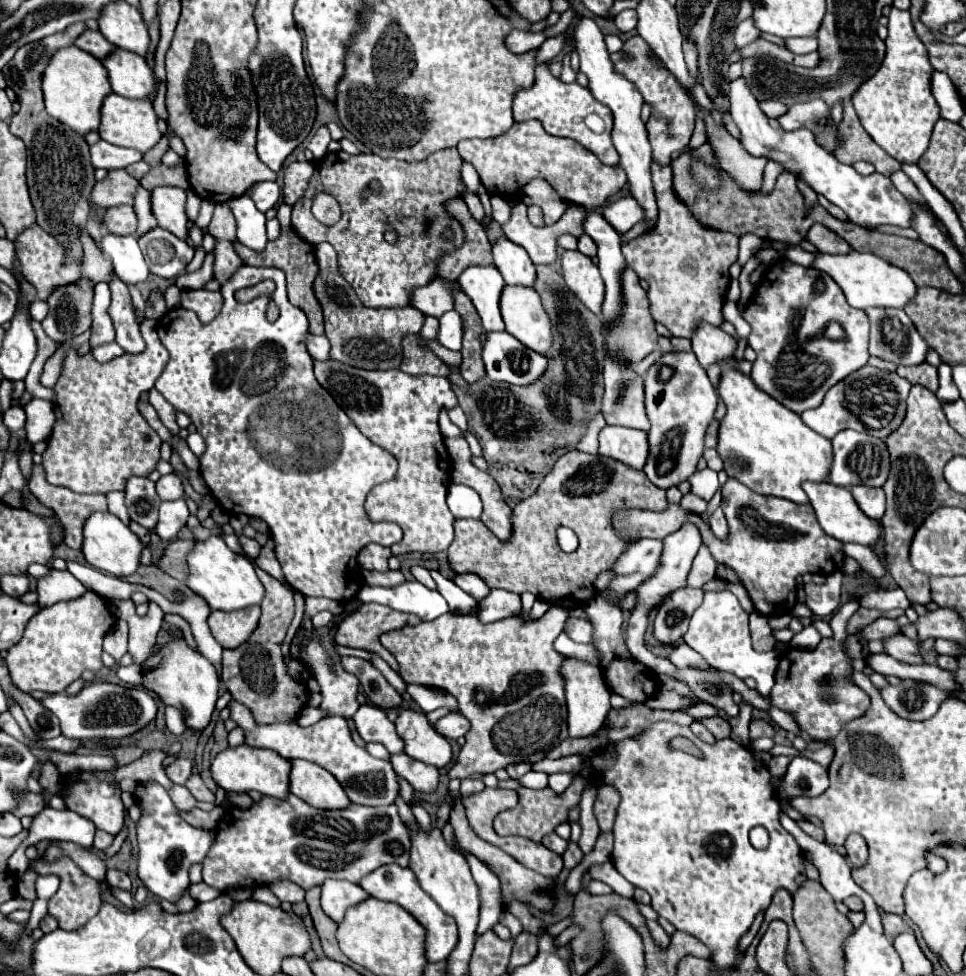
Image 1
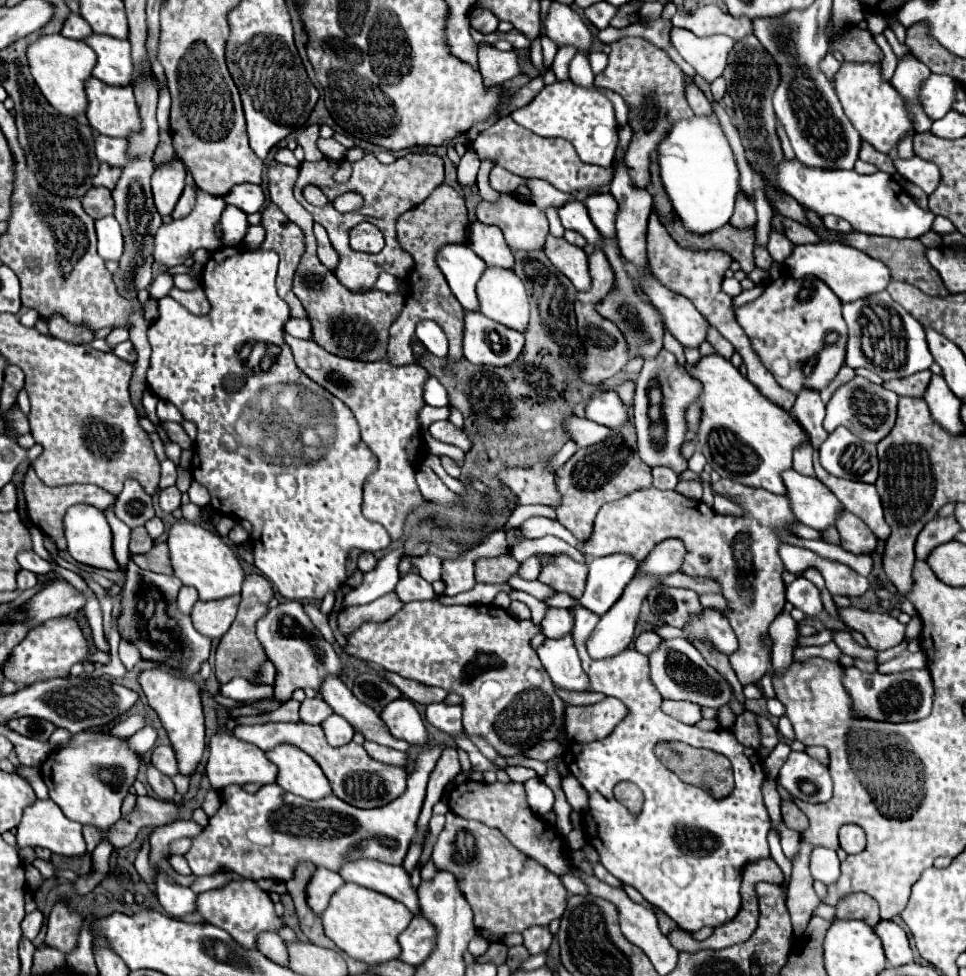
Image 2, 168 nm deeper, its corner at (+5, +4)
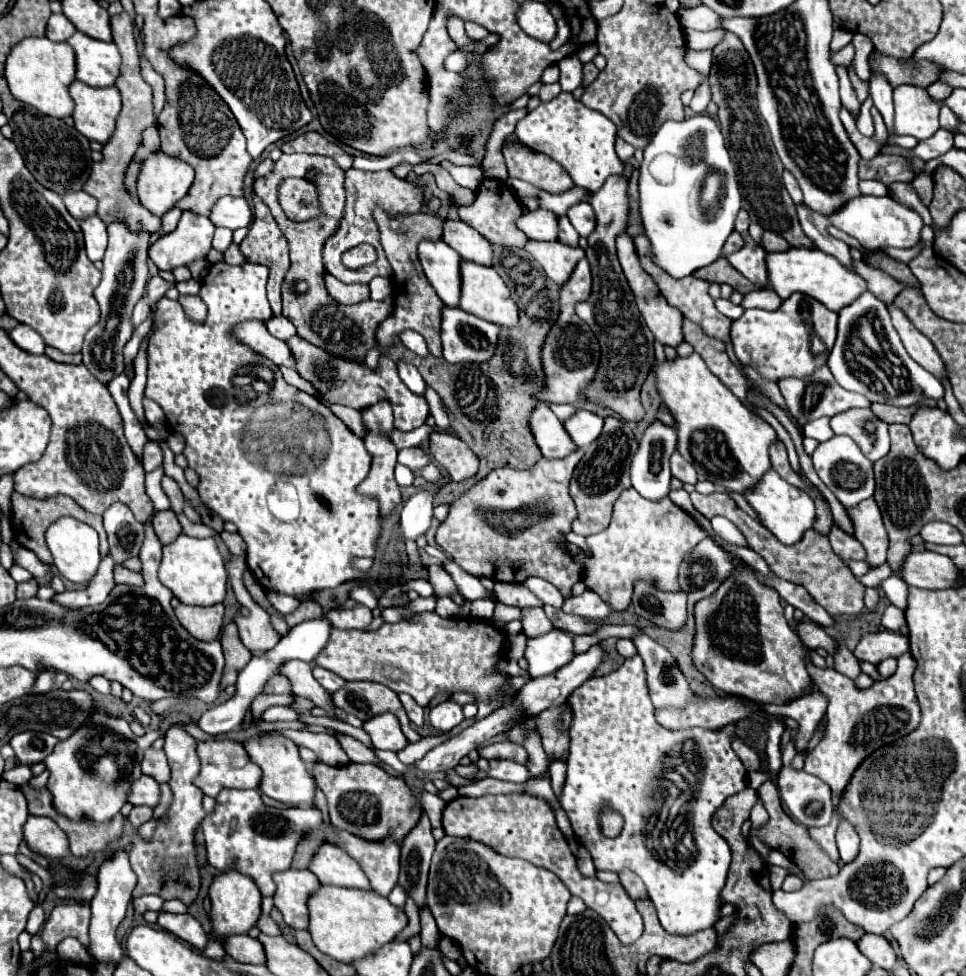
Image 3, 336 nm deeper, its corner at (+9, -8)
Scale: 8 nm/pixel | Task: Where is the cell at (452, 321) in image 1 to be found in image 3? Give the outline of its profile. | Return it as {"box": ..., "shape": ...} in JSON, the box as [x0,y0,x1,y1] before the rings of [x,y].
{"box":[398,331,428,357],"shape":[[[402,331],[398,337],[400,337],[400,341],[402,341],[410,351],[414,351],[416,355],[420,355],[420,357],[426,357],[426,355],[428,355],[426,341],[424,341],[422,335],[418,335],[416,331]]]}

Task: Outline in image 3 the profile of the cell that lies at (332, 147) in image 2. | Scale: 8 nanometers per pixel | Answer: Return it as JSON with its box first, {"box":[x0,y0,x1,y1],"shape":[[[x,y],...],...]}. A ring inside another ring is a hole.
{"box":[254,153,392,361],"shape":[[[294,153],[294,155],[282,155],[276,163],[274,169],[254,181],[254,191],[256,195],[268,205],[272,211],[272,217],[276,219],[280,231],[288,239],[290,245],[290,269],[284,277],[282,283],[282,315],[288,317],[298,335],[322,349],[326,349],[332,355],[340,355],[346,359],[358,359],[362,361],[366,353],[374,347],[376,339],[376,327],[382,323],[390,311],[392,311],[392,299],[366,299],[354,305],[342,305],[334,301],[326,287],[324,287],[324,261],[322,261],[322,247],[326,239],[338,229],[342,217],[344,217],[344,171],[338,167],[338,163],[330,157],[322,155],[306,155],[306,153]],[[314,169],[318,175],[308,177],[308,171]],[[286,177],[302,177],[310,179],[316,189],[318,189],[318,207],[320,215],[314,219],[308,219],[306,223],[294,223],[290,221],[278,203],[278,183]],[[304,285],[304,289],[300,289]]]}

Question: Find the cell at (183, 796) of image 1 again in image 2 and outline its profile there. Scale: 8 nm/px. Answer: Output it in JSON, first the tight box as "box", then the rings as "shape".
{"box":[148,765,176,801],"shape":[[[148,765],[148,783],[150,783],[150,787],[152,787],[152,791],[156,793],[158,799],[164,799],[164,801],[172,801],[174,799],[176,789],[174,789],[172,779],[162,775],[154,765]]]}

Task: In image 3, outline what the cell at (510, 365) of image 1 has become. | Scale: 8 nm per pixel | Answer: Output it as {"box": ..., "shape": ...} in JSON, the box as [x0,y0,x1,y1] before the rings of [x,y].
{"box":[442,307,500,363],"shape":[[[460,307],[442,309],[442,355],[448,363],[488,361],[496,349],[500,327]]]}

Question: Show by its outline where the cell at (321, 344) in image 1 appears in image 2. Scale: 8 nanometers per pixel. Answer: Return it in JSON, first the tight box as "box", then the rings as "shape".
{"box":[286,319,312,339],"shape":[[[290,319],[286,323],[286,333],[298,339],[312,339],[312,325],[308,319]]]}

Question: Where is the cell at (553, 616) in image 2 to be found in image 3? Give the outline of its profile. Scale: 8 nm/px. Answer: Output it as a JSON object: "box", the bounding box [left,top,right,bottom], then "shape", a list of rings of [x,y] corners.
{"box":[520,607,552,637],"shape":[[[524,607],[522,615],[520,615],[520,623],[522,623],[522,631],[528,637],[536,637],[536,635],[544,635],[552,629],[550,619],[546,617],[544,609],[540,607]]]}

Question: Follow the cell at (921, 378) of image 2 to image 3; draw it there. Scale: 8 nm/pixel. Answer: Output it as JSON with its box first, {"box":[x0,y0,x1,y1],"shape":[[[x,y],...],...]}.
{"box":[870,403,916,425],"shape":[[[880,403],[870,405],[870,409],[880,421],[886,421],[888,425],[890,423],[904,423],[904,425],[908,425],[912,415],[916,413],[914,407],[892,407],[892,405],[880,405]]]}

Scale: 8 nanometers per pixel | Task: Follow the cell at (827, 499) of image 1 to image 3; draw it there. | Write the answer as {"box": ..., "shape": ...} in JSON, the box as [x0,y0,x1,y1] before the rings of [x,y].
{"box":[744,469,814,545],"shape":[[[768,469],[764,473],[762,481],[758,481],[754,485],[754,489],[748,489],[744,493],[744,499],[754,509],[754,513],[758,515],[758,521],[762,523],[762,527],[766,527],[784,545],[798,543],[802,539],[804,531],[812,529],[814,501],[802,489],[798,489],[798,487],[794,489],[794,485],[780,479],[778,473],[774,473],[774,469]]]}

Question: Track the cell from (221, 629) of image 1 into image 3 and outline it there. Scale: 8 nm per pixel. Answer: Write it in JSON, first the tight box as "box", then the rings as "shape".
{"box":[174,603,224,641],"shape":[[[220,603],[212,605],[212,607],[186,607],[186,605],[180,605],[174,611],[176,611],[178,621],[196,639],[212,641],[220,635],[222,619],[224,619],[224,605],[220,605]]]}

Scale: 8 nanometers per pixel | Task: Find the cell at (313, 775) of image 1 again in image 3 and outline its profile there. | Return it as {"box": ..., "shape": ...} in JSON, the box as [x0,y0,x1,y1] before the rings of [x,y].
{"box":[244,731,314,807],"shape":[[[268,731],[264,735],[256,735],[244,741],[244,749],[248,751],[248,757],[262,769],[262,779],[258,789],[280,801],[286,805],[294,805],[294,807],[312,807],[312,799],[314,799],[314,777],[308,773],[306,763],[300,759],[298,753],[298,745],[284,737],[282,733],[276,731]]]}

